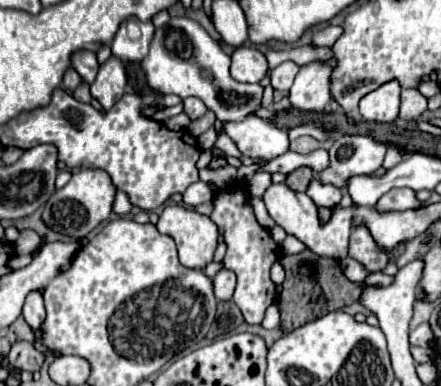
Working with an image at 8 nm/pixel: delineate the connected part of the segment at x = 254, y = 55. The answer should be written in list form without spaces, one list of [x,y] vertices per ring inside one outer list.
[[[239,46],[231,54],[231,76],[237,82],[261,82],[265,72],[269,70],[265,56],[251,46]]]

